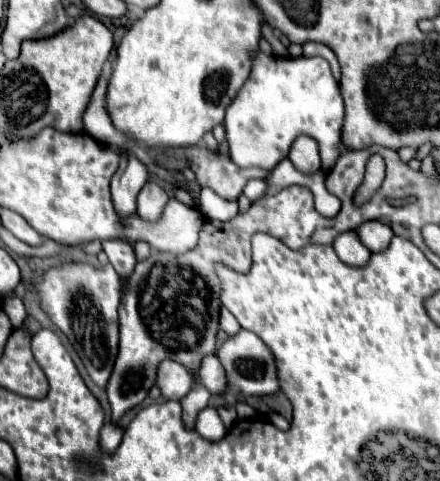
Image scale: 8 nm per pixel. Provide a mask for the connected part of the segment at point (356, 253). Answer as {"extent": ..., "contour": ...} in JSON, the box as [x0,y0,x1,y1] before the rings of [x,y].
{"extent":[332,231,370,267],"contour":[[[346,231],[340,237],[336,237],[336,241],[332,243],[336,255],[340,257],[342,263],[350,265],[350,267],[362,267],[364,263],[368,263],[370,259],[370,251],[360,243],[360,239],[356,237],[354,231]]]}

